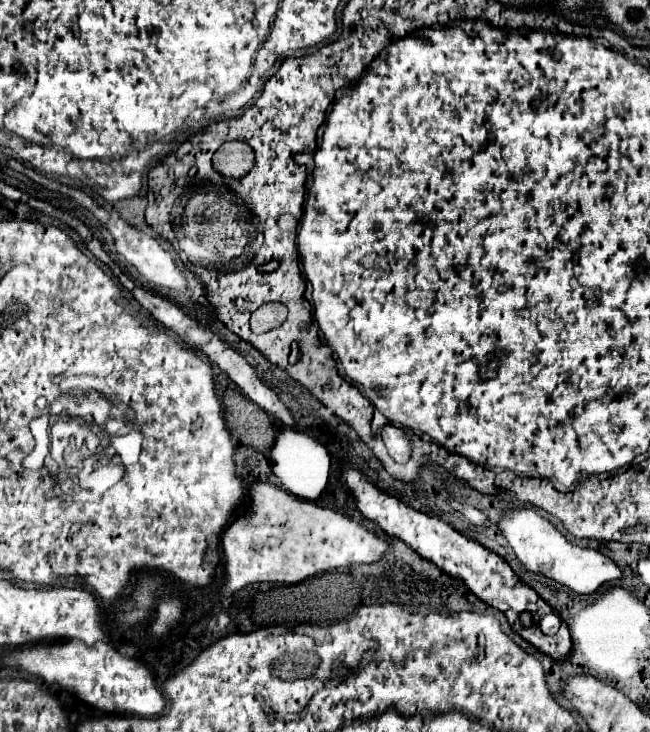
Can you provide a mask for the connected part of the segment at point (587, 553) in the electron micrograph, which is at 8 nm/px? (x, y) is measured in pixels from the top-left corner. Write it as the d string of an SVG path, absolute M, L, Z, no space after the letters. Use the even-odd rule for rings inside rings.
M514 508L502 512L498 520L500 532L506 536L508 544L516 552L518 560L530 570L544 574L546 578L552 578L568 588L572 588L578 594L592 594L600 584L616 580L622 576L620 568L604 554L592 548L582 548L570 544L546 518L538 516L530 508Z

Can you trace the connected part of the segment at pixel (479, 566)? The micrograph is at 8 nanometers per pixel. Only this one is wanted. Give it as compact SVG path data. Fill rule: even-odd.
M342 464L342 480L346 484L346 488L352 492L354 500L356 500L356 508L360 510L360 514L372 522L376 522L388 536L402 540L404 544L408 544L416 554L420 554L422 558L430 560L432 564L436 564L440 570L444 570L446 574L450 574L452 578L462 580L470 592L474 592L482 602L486 602L492 608L498 608L500 612L506 614L510 626L514 632L518 632L526 642L530 642L536 650L552 656L554 660L560 660L564 656L568 656L570 652L570 634L566 624L560 626L556 636L546 636L540 630L540 620L546 614L552 614L554 610L530 588L526 586L514 572L512 568L506 564L504 558L500 558L496 552L492 552L490 548L482 546L480 542L460 534L456 528L452 528L448 522L444 522L438 516L426 514L426 512L418 512L410 506L406 506L402 500L398 500L396 496L386 494L384 490L380 490L378 486L374 486L360 470L352 468L350 464ZM522 610L528 610L534 616L534 624L530 630L526 630L520 624L518 614Z

